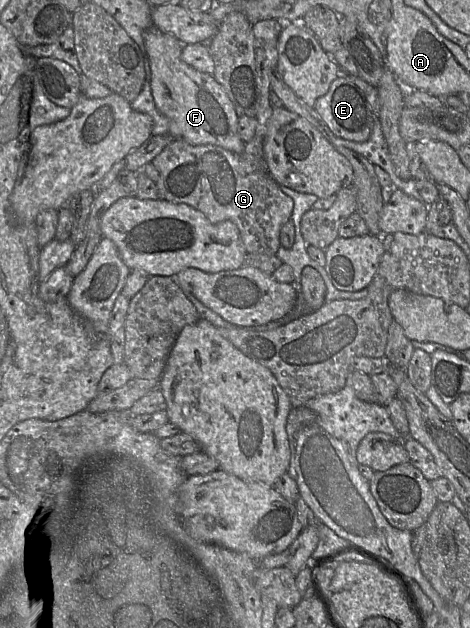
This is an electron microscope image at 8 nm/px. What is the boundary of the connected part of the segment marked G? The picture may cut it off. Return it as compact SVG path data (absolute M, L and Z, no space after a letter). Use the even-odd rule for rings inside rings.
M276 19L252 25L256 69L263 78L260 106L255 117L257 128L242 154L215 145L191 145L174 138L152 161L159 172L156 183L159 198L186 204L202 212L213 224L232 221L239 229L247 253L276 255L280 230L291 219L294 202L285 195L270 174L263 152L267 125L272 115L270 78L278 61L278 39L284 24Z

